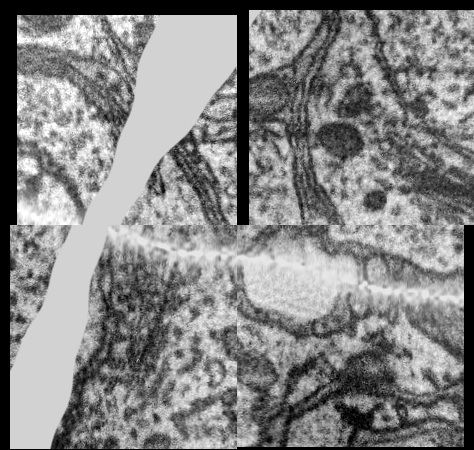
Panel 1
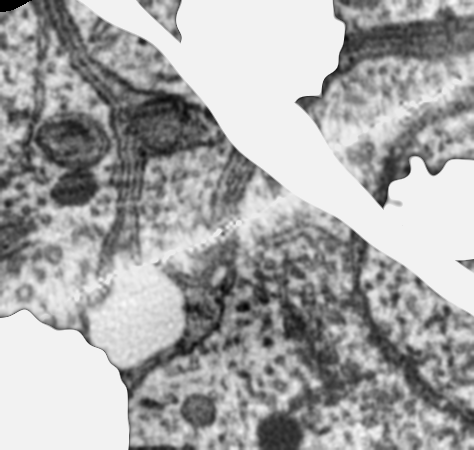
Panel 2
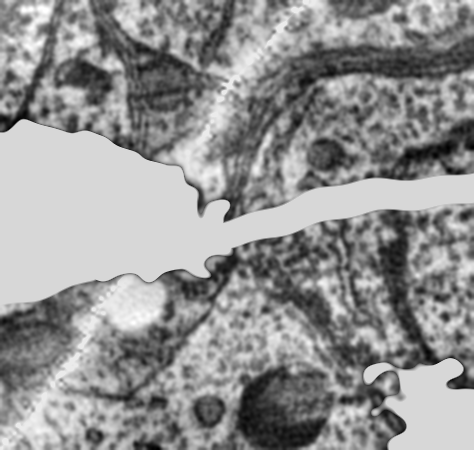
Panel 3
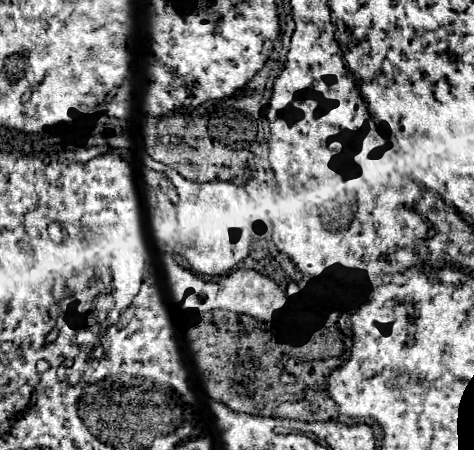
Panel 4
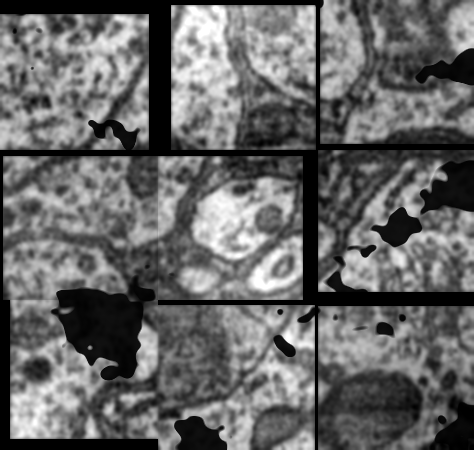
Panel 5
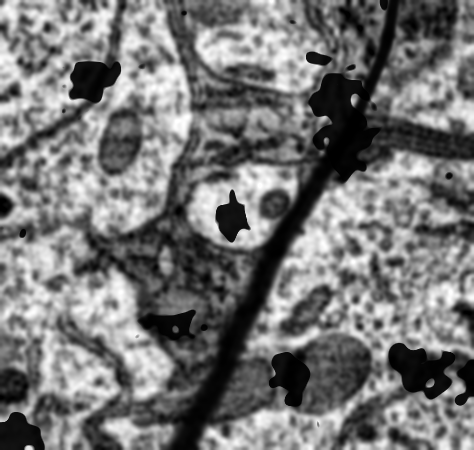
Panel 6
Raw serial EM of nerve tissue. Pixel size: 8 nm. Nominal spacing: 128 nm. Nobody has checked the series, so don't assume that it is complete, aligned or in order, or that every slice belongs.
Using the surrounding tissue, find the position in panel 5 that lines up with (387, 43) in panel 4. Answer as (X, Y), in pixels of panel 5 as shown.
(107, 35)

